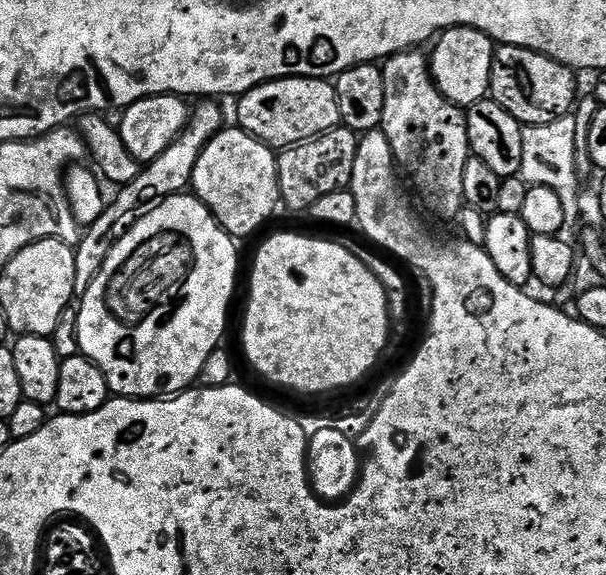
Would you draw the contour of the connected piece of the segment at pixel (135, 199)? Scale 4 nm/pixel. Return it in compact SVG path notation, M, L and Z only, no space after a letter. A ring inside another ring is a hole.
M203 99L198 102L199 106L191 109L191 120L187 122L187 128L173 144L165 149L157 159L144 164L137 179L133 183L122 186L115 197L115 202L108 204L103 214L93 224L86 226L85 232L80 236L75 250L75 274L73 275L73 291L76 298L81 299L85 291L89 291L89 283L97 279L99 269L105 263L109 251L123 238L129 229L153 207L161 207L166 197L180 196L190 186L193 167L197 167L197 159L201 159L201 151L216 135L225 127L223 121L223 109L218 100Z

